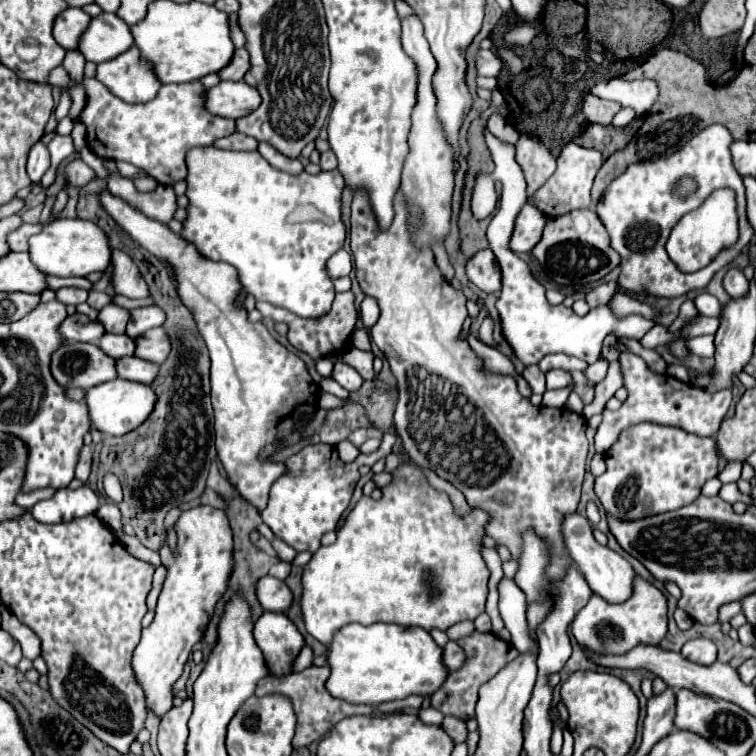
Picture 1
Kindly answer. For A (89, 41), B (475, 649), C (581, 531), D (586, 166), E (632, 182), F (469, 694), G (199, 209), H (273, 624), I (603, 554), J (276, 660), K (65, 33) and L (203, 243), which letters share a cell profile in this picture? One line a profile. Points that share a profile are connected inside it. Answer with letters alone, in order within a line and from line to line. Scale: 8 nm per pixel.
A
B F
C I
D
E
G L
H J
K

